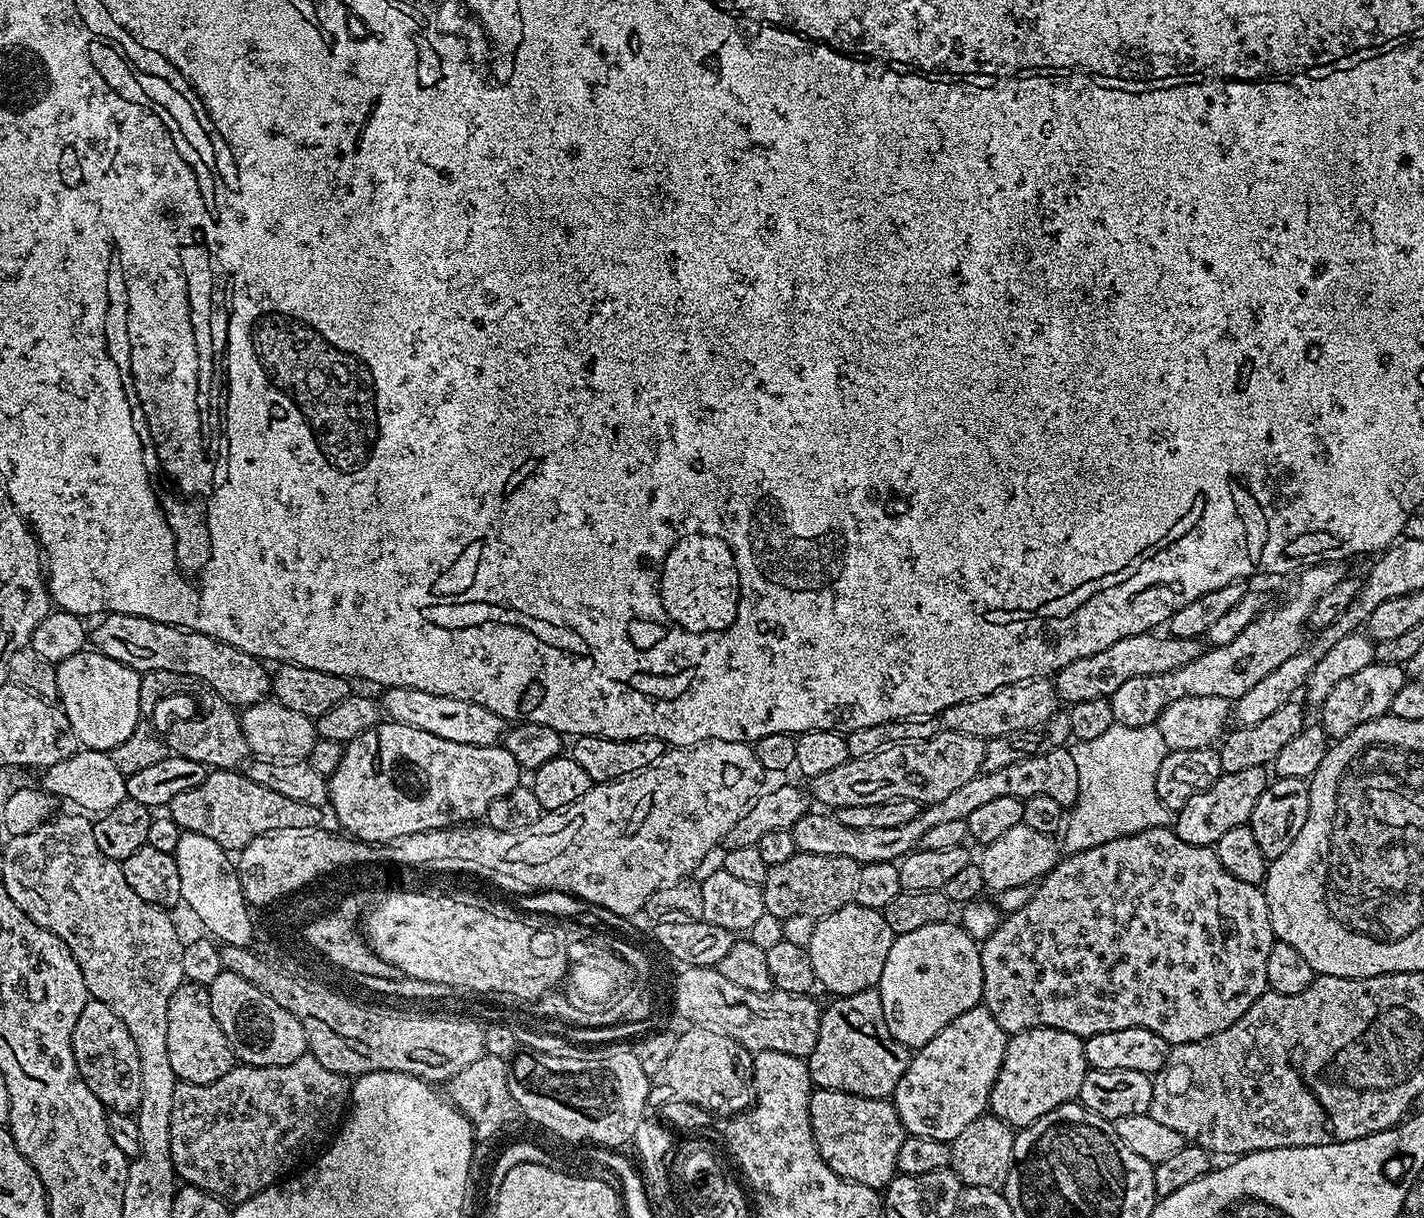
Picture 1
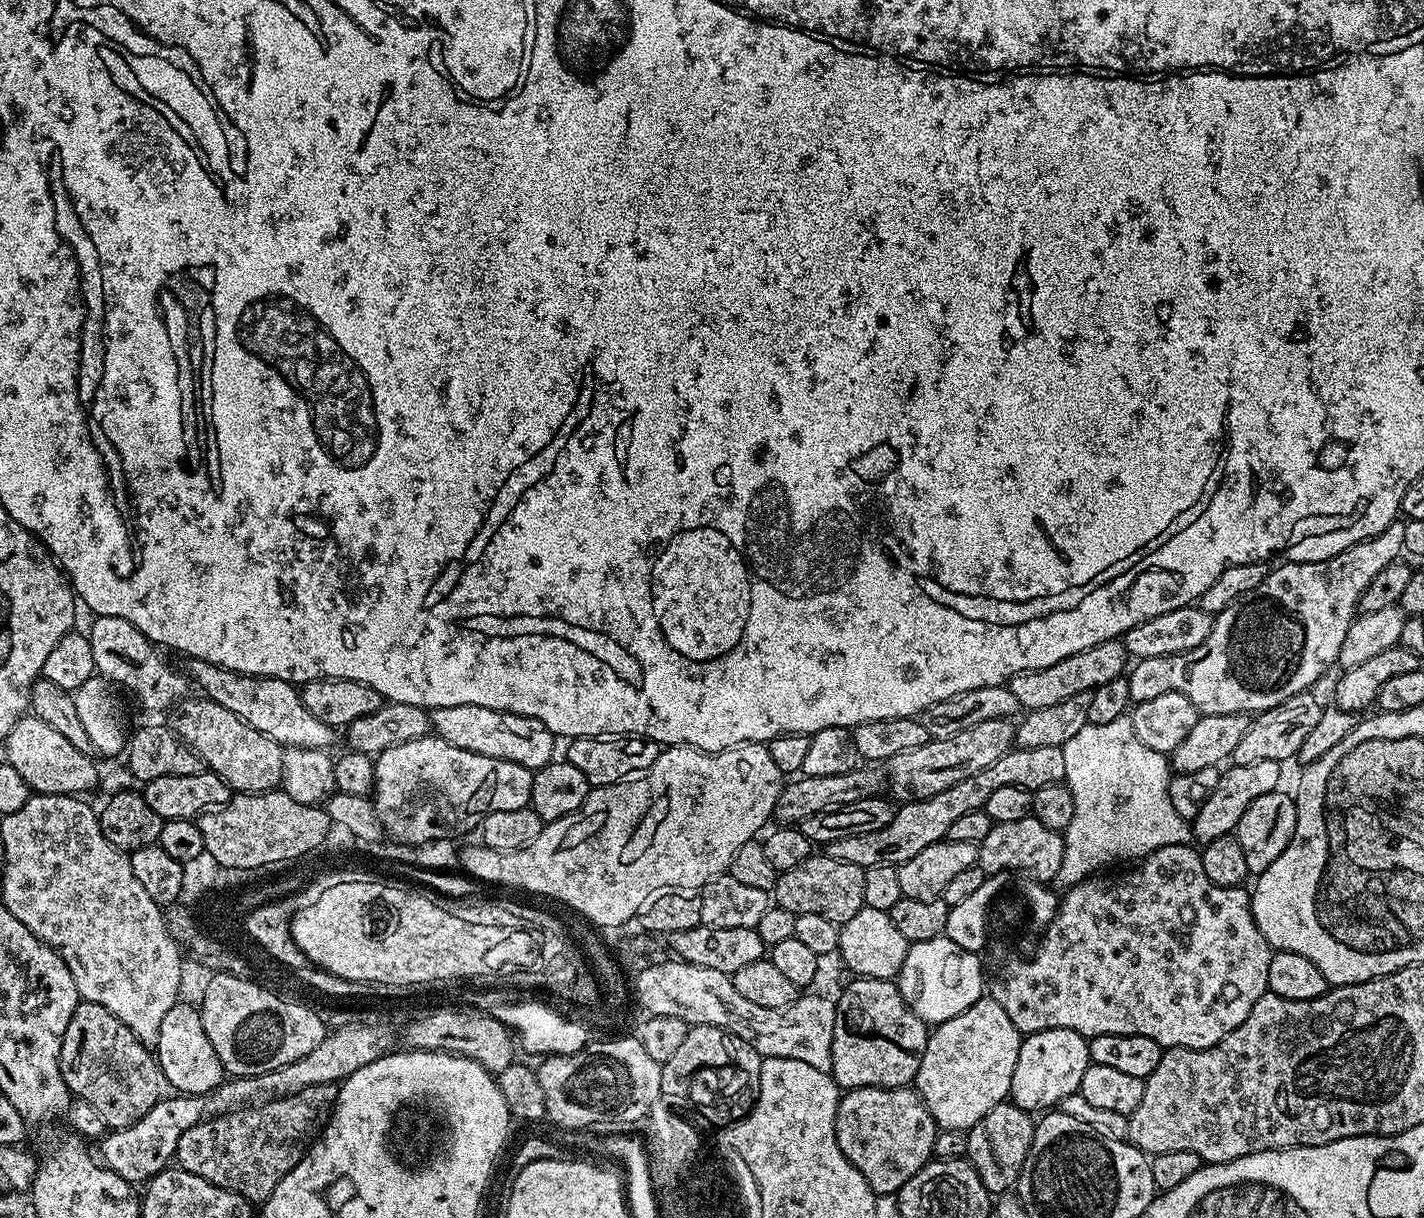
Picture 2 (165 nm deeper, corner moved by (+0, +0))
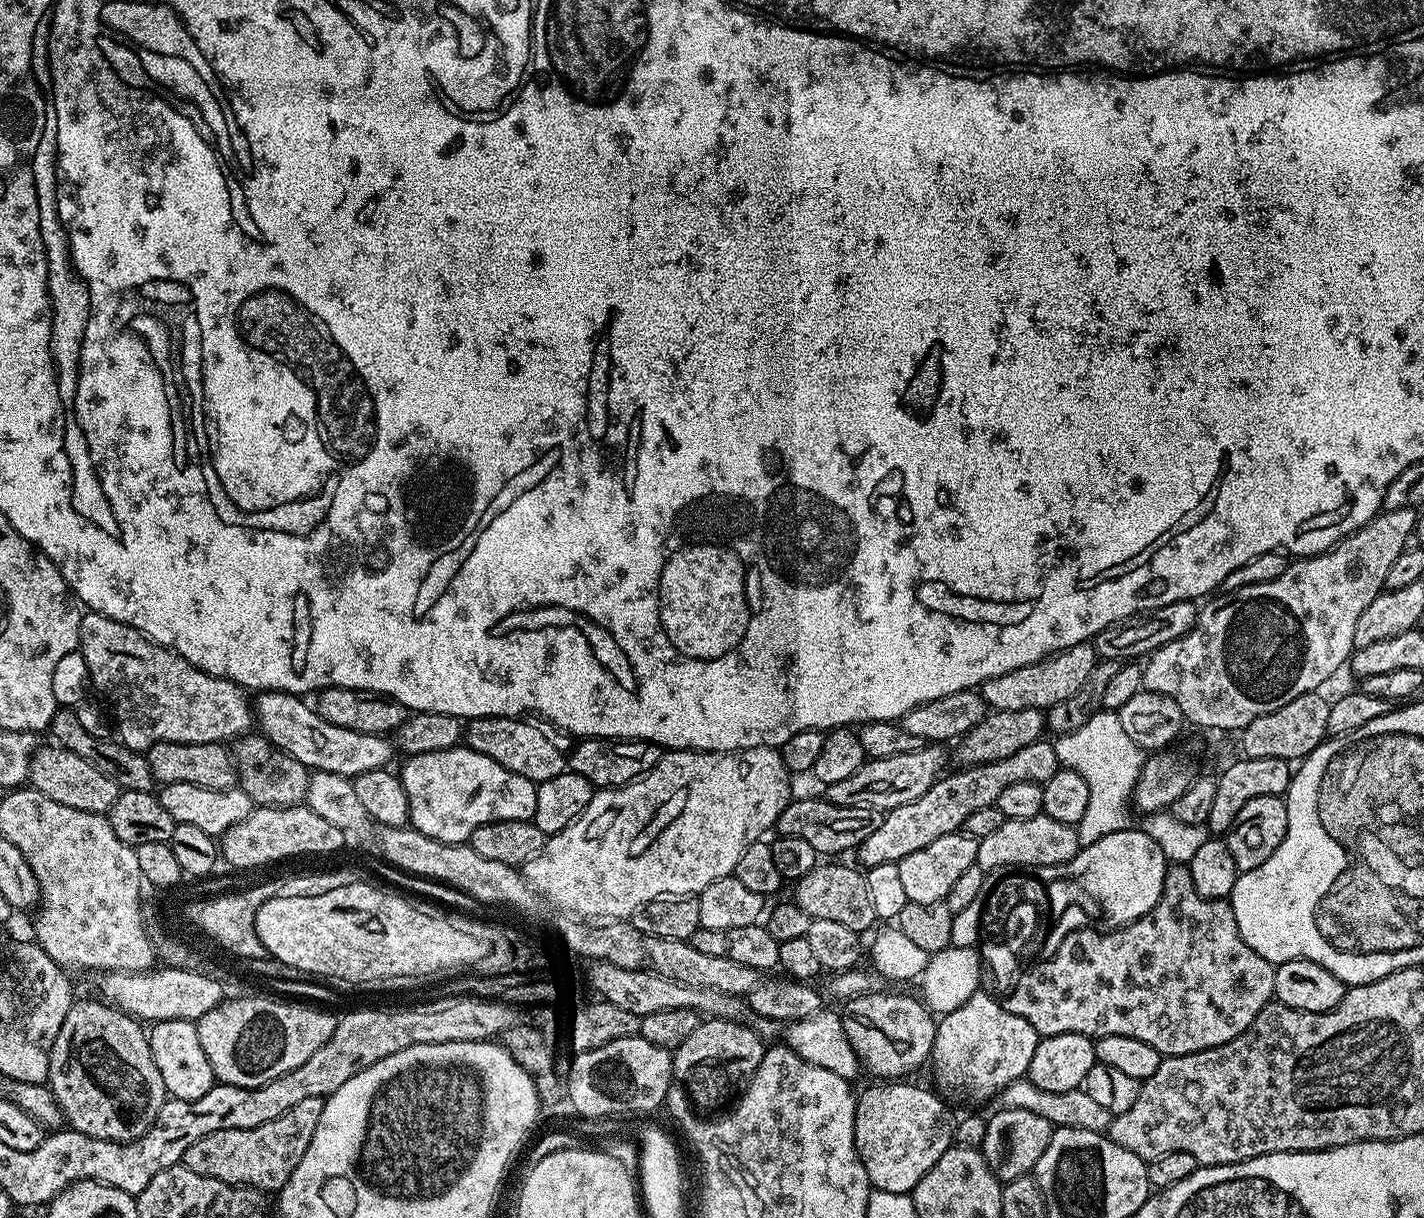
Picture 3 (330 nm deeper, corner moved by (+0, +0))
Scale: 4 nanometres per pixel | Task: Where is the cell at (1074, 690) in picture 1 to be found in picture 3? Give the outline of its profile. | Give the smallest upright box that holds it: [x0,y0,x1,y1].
[978,643,1097,712]

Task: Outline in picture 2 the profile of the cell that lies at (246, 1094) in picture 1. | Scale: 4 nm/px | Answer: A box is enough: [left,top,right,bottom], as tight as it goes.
[174,1084,337,1202]

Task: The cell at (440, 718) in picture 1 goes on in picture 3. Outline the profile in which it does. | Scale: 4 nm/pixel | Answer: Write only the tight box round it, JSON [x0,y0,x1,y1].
[466,716,566,785]

